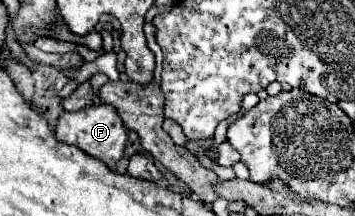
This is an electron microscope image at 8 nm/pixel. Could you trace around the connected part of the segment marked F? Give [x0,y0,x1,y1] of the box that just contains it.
[56,105,128,171]

